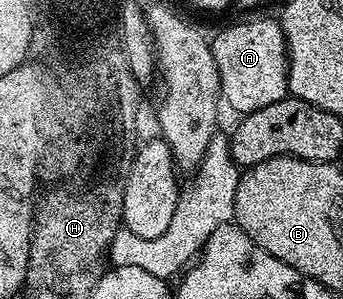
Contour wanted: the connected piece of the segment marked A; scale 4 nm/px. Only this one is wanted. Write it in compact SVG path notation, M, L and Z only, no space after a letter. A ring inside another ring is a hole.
M255 17L252 21L239 21L236 25L227 25L214 38L210 38L213 63L217 63L219 76L219 92L222 100L227 101L239 112L246 115L253 111L261 111L261 107L269 107L269 103L277 103L287 92L287 40L283 34L282 24L271 17Z

